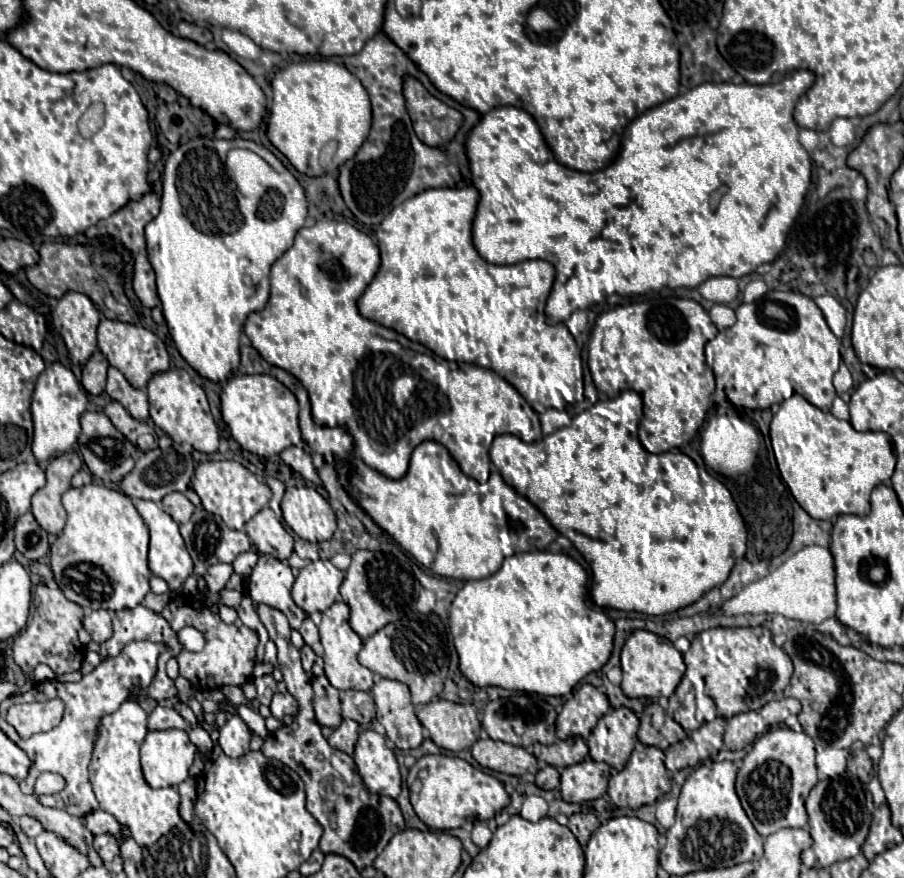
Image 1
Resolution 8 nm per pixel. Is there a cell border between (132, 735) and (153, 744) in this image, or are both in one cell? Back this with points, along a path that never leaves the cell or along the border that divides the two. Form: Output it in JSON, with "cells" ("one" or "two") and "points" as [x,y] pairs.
{"cells":"two","points":[[149,729],[139,751],[144,778],[152,788],[177,787]]}

